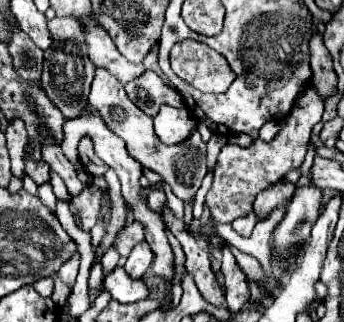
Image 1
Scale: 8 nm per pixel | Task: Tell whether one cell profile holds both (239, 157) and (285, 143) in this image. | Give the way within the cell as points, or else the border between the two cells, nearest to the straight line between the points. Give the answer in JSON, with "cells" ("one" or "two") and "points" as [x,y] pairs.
{"cells":"one","points":[[266,152]]}

